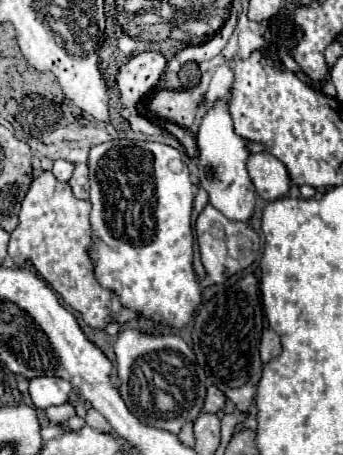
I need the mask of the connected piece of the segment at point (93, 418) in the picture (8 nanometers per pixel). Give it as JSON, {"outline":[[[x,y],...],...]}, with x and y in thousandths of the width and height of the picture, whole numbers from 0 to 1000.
{"outline":[[[254,901],[254,914],[248,914],[248,927],[265,936],[265,941],[277,941],[277,945],[294,945],[300,954],[324,954],[329,949],[329,941],[318,936],[318,927],[306,927],[306,919],[283,905],[283,901]]]}

